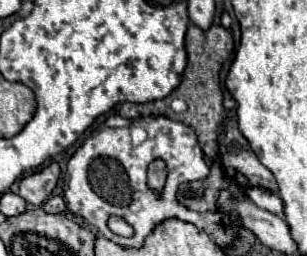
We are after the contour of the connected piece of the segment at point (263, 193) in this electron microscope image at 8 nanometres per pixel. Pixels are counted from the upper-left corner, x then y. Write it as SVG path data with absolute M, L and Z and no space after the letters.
M247 188L245 192L247 192L249 200L253 204L257 204L259 208L265 208L265 210L277 214L277 216L283 216L283 200L277 194L273 194L271 190L265 190L265 188Z

